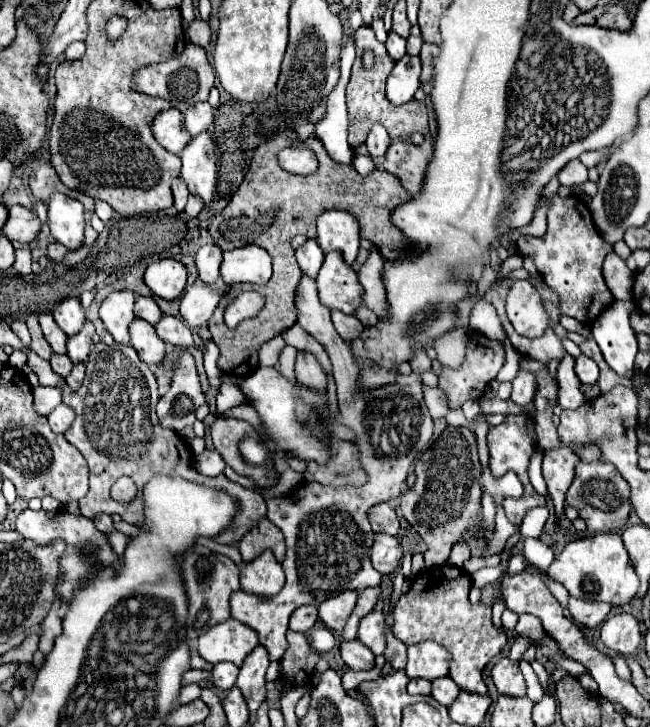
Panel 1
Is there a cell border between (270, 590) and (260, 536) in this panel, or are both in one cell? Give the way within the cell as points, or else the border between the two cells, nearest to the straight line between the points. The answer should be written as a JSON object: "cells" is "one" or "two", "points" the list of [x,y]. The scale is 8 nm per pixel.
{"cells":"two","points":[[244,564],[254,561],[257,557],[259,557],[261,553],[264,553],[267,549],[270,549],[273,552],[275,559],[280,564],[282,564]]}

